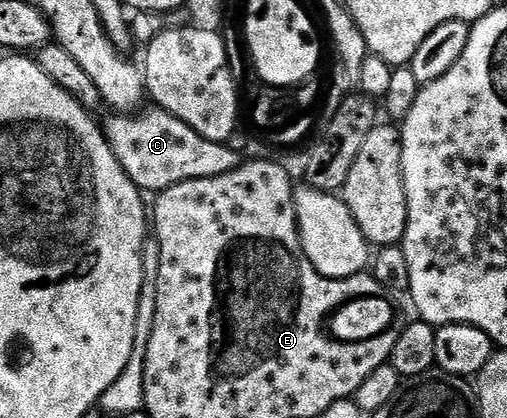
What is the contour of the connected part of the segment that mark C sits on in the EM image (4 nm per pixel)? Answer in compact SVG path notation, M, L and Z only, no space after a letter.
M145 106L132 114L113 114L109 121L104 121L103 131L119 166L135 182L142 193L156 194L175 186L179 182L187 182L195 178L219 178L219 174L227 174L242 164L243 156L229 149L227 143L211 142L203 138L203 134L195 134L187 122L179 122L175 114L156 106Z

